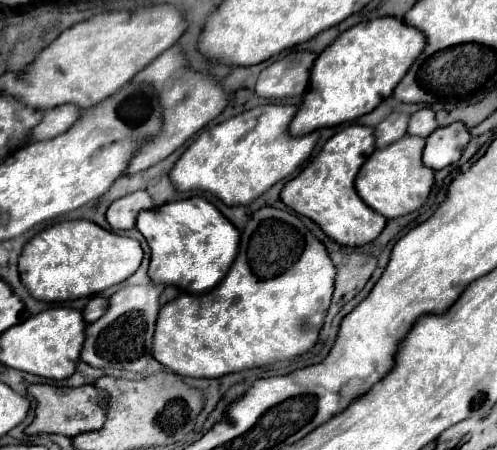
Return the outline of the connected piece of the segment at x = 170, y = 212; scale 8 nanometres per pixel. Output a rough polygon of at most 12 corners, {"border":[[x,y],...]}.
{"border":[[202,197],[144,211],[152,283],[226,277],[240,231]]}

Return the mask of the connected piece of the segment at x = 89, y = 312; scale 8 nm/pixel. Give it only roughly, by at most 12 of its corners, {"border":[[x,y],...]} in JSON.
{"border":[[92,297],[82,311],[84,321],[100,319],[108,299]]}

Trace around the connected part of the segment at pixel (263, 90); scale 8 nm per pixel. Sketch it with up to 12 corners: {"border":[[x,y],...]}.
{"border":[[298,51],[266,67],[256,81],[264,99],[298,97],[316,53]]}

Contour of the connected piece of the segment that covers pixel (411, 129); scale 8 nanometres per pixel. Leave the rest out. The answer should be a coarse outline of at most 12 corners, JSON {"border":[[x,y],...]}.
{"border":[[420,109],[410,117],[408,135],[428,137],[436,129],[434,111]]}

